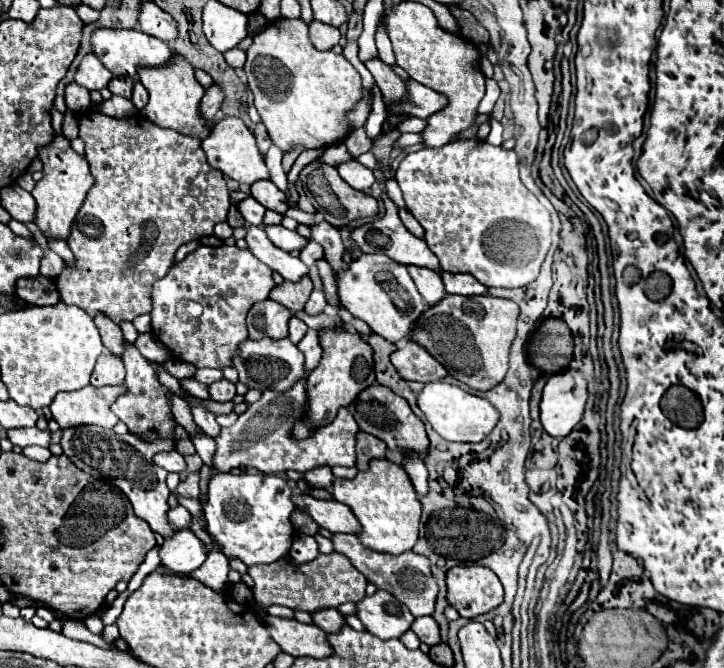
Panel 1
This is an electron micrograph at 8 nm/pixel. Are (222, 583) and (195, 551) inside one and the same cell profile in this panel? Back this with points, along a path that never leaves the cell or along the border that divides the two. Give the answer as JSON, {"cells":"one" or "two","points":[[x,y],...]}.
{"cells":"two","points":[[191,574],[191,572],[194,572],[196,569],[199,569],[209,559],[209,552]]}

